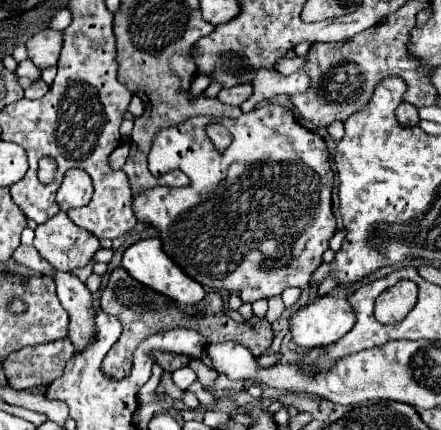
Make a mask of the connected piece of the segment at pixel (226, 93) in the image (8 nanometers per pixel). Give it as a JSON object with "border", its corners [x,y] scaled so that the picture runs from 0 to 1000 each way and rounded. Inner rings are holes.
{"border":[[[533,198],[533,202],[524,202],[524,207],[501,207],[497,212],[497,221],[492,221],[492,230],[497,235],[506,235],[506,240],[515,240],[515,244],[533,244],[533,249],[542,249],[556,230],[565,230],[565,212],[551,212],[551,202],[565,202],[565,198]]]}

